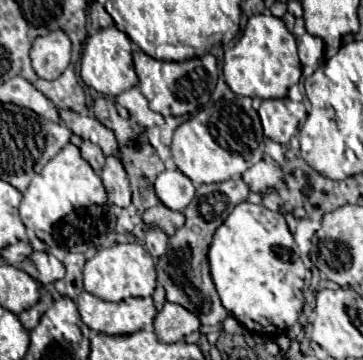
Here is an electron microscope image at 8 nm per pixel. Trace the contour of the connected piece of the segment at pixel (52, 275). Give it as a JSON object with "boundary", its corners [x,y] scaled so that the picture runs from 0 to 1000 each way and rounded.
{"boundary":[[[94,700],[88,711],[77,711],[61,728],[61,750],[121,794],[171,778],[176,761],[182,761],[176,733],[165,722],[154,722],[143,706],[127,706],[127,700]]]}

